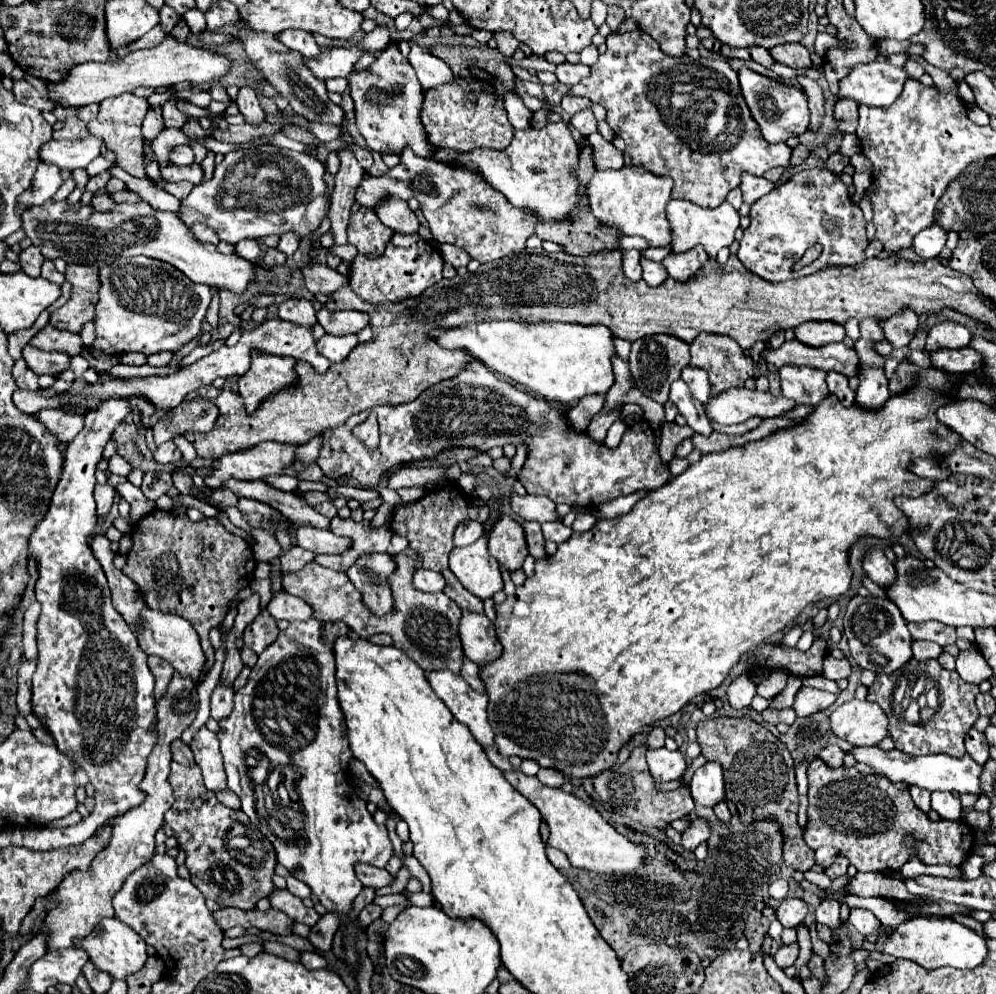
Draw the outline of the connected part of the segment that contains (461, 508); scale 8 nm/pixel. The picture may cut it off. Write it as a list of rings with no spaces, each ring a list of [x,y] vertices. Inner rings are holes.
[[[447,484],[445,488],[439,488],[437,492],[429,492],[425,498],[413,502],[413,504],[401,504],[395,508],[393,512],[393,520],[391,520],[391,530],[395,534],[401,534],[405,538],[409,538],[409,548],[419,556],[421,566],[427,570],[435,570],[441,572],[447,580],[445,586],[445,594],[461,608],[461,610],[471,610],[471,612],[483,612],[483,600],[473,596],[469,590],[463,588],[463,584],[455,578],[455,574],[449,570],[447,566],[447,556],[453,550],[453,532],[455,528],[465,522],[465,520],[479,520],[485,522],[489,516],[489,508],[481,506],[481,508],[473,508],[469,506],[469,498],[463,496],[463,492],[455,490],[453,484]]]

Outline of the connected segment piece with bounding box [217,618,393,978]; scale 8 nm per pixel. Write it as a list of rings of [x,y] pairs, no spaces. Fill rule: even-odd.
[[[315,618],[291,622],[289,628],[279,632],[279,638],[259,656],[257,664],[251,668],[247,684],[235,692],[235,708],[229,718],[219,722],[217,736],[221,742],[227,788],[239,796],[241,810],[249,816],[251,824],[255,824],[275,846],[279,864],[297,880],[305,882],[327,912],[339,916],[343,926],[343,962],[351,970],[351,976],[357,978],[359,948],[355,940],[363,926],[359,920],[349,920],[349,912],[363,886],[357,880],[353,866],[355,862],[365,862],[385,868],[393,856],[393,846],[387,828],[375,824],[365,808],[365,800],[355,794],[341,770],[341,764],[349,764],[353,758],[335,682],[333,642],[341,634],[349,634],[349,628],[343,622],[319,622]]]

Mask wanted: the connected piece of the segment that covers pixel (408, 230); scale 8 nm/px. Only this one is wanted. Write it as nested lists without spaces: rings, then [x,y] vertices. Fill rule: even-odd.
[[[385,196],[381,204],[375,208],[379,220],[389,226],[393,232],[403,232],[403,234],[413,234],[419,230],[419,220],[413,214],[413,210],[407,206],[405,200],[397,196]]]

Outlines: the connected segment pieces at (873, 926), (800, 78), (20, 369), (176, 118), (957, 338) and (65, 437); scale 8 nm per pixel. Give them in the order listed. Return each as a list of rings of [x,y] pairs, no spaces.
[[[851,908],[851,912],[849,912],[849,922],[851,922],[863,936],[875,934],[877,928],[881,926],[881,922],[875,918],[875,914],[869,912],[869,910],[863,910],[863,908]]]
[[[799,72],[797,74],[797,82],[807,92],[807,98],[809,98],[811,126],[813,128],[819,128],[821,122],[823,122],[823,116],[825,116],[825,110],[823,110],[823,92],[821,92],[821,88],[819,88],[819,84],[815,80],[811,80],[811,78],[805,76],[805,72]]]
[[[17,360],[13,366],[13,376],[19,388],[27,388],[27,390],[39,390],[39,378],[35,372],[31,372],[25,364],[25,360]]]
[[[172,97],[166,103],[164,103],[162,106],[162,115],[164,125],[166,127],[181,129],[188,117],[177,109],[176,101],[177,99]]]
[[[941,322],[941,324],[935,324],[929,330],[925,350],[927,352],[935,352],[939,348],[949,348],[949,350],[967,348],[971,338],[973,336],[971,336],[971,332],[965,326],[961,326],[957,322]]]
[[[41,410],[35,414],[39,422],[43,422],[51,432],[59,436],[61,442],[71,442],[83,428],[83,416],[71,414],[63,410]]]

